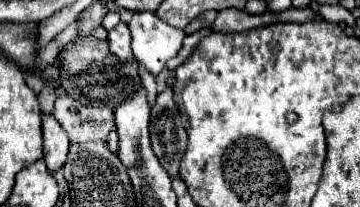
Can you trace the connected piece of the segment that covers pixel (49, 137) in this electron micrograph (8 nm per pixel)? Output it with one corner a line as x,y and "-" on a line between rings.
43,114
43,160
51,174
63,168
67,152
69,138
65,136
65,130
57,124
57,120
51,114

